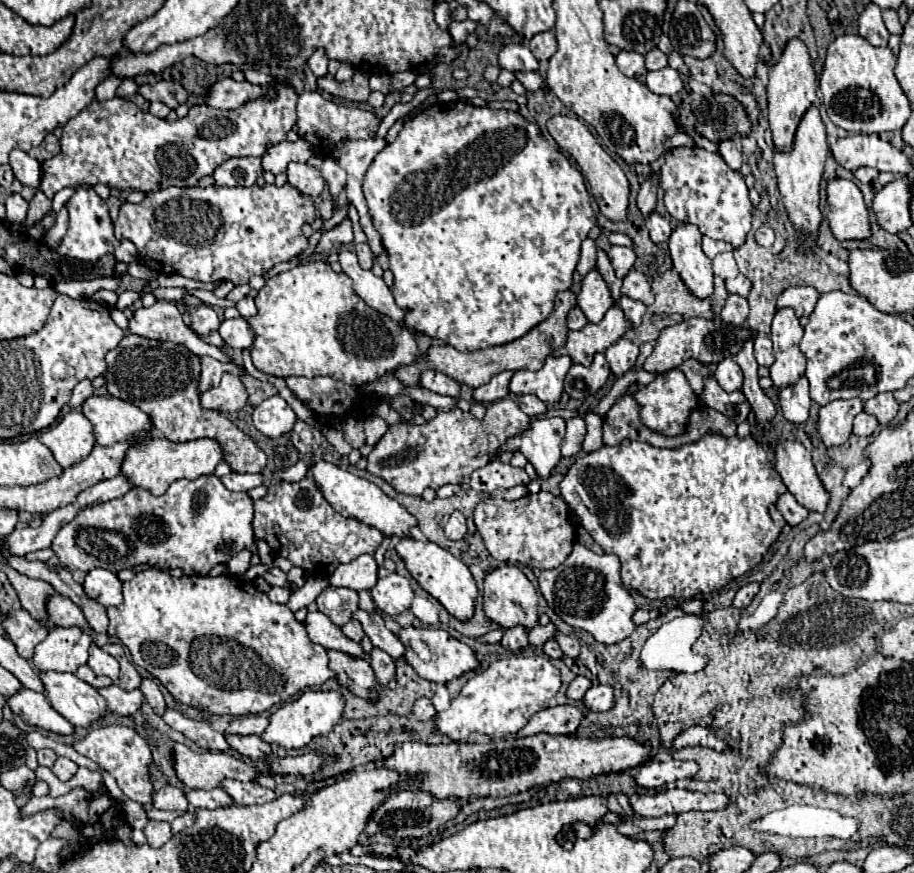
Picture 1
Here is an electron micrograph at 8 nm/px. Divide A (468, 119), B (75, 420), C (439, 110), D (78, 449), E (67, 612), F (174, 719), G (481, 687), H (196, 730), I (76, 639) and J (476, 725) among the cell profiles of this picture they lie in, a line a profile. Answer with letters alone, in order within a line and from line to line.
A C
B D
E
F H
G J
I

